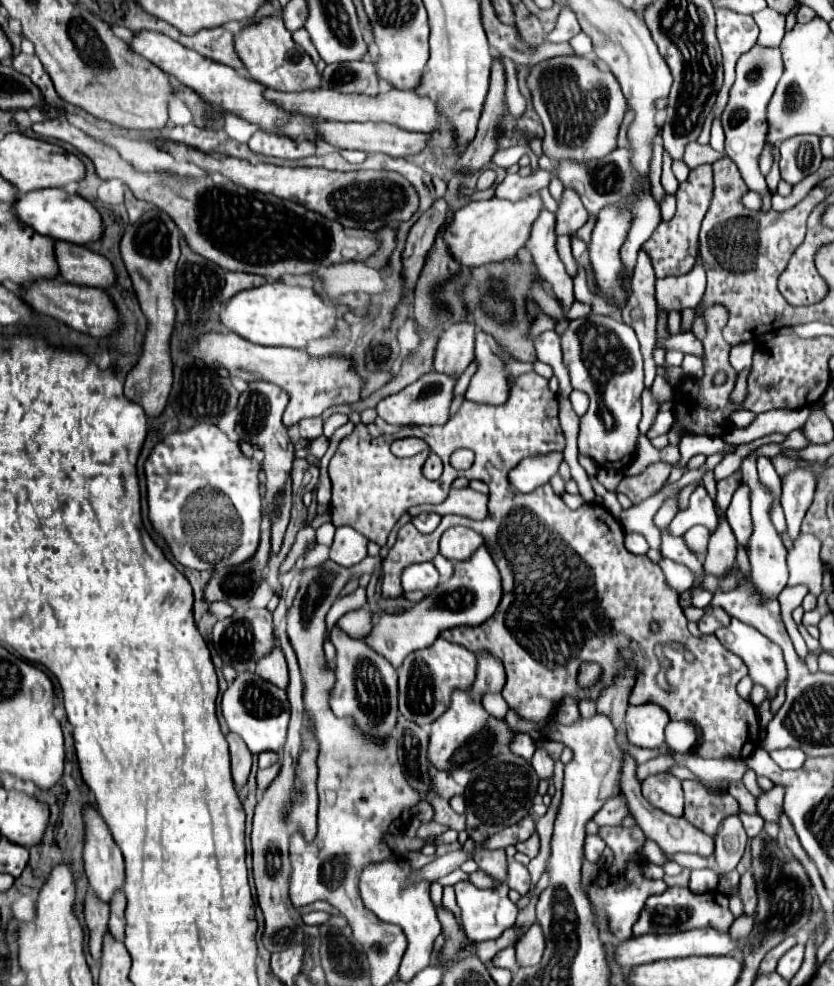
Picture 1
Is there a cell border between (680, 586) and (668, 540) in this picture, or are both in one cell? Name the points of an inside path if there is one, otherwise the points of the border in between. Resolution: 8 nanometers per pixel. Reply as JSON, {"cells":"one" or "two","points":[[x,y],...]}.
{"cells":"two","points":[[662,557],[671,559],[674,563],[687,566],[687,568],[689,568],[689,570],[695,576]]}

